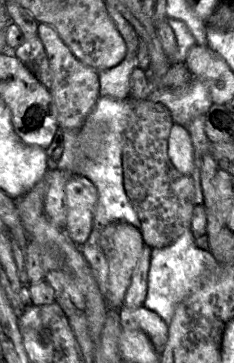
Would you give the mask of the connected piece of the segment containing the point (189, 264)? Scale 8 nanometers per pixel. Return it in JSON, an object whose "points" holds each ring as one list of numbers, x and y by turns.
{"points":[[189,227,172,245,151,252,148,289,144,307,157,313,166,324,171,322,176,306,194,289,203,273,217,265,209,250,196,245]]}

